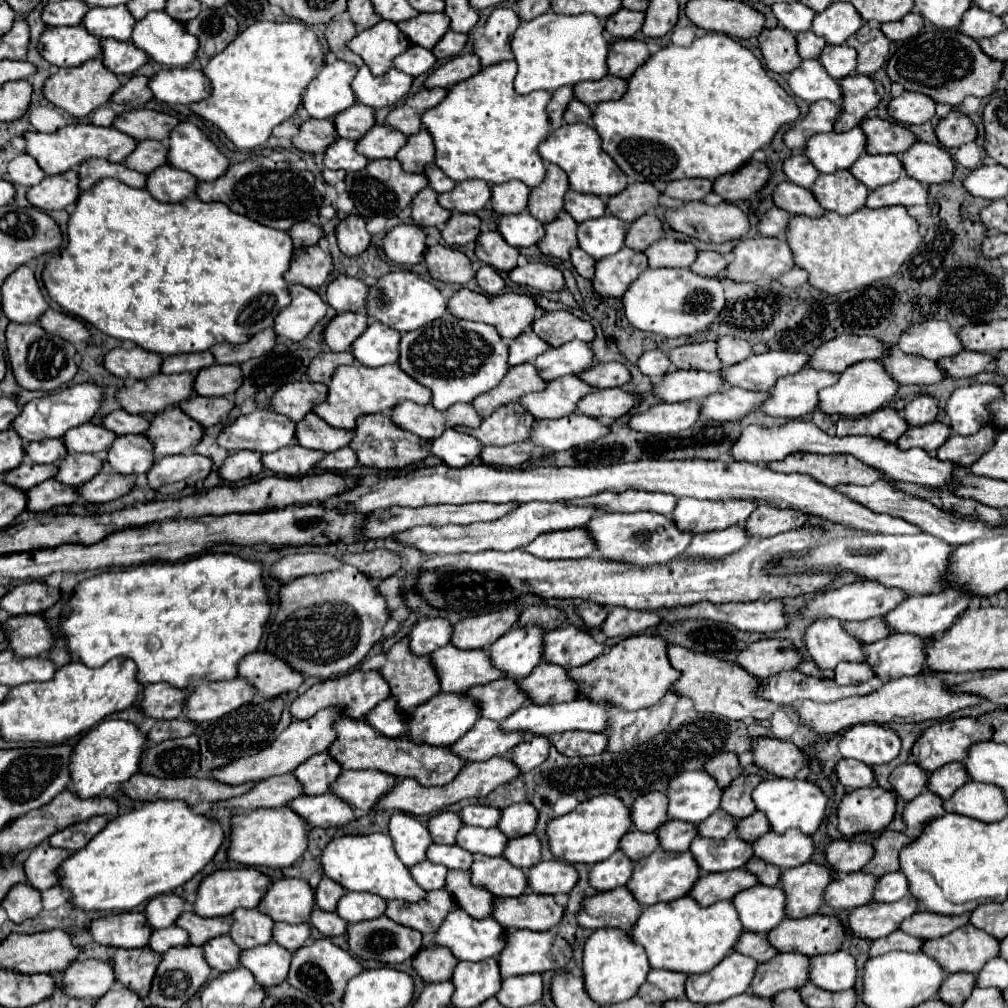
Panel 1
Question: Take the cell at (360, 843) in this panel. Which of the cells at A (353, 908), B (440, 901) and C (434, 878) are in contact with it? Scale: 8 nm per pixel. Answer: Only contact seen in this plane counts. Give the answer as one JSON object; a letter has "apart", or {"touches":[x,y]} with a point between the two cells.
{"A":{"touches":[370,892]},"B":{"touches":[407,902]},"C":{"touches":[416,881]}}

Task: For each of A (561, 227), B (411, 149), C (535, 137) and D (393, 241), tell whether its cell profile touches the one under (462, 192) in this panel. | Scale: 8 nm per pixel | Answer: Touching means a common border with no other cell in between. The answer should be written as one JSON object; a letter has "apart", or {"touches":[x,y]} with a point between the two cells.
{"A":"apart","B":"apart","C":{"touches":[476,178]},"D":"apart"}

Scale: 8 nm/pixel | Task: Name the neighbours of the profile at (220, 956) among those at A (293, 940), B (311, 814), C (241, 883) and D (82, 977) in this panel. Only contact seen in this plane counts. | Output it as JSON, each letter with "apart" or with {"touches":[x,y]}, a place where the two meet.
{"A":"apart","B":"apart","C":"apart","D":"apart"}

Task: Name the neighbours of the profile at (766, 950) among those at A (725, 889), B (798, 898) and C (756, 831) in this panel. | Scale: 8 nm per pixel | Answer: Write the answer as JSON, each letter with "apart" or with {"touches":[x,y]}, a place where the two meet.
{"A":"apart","B":"apart","C":"apart"}

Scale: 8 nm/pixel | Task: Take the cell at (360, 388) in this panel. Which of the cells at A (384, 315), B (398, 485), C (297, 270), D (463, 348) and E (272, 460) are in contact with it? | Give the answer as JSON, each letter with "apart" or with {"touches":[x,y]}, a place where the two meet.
{"A":"apart","B":"apart","C":"apart","D":{"touches":[416,381]},"E":"apart"}

